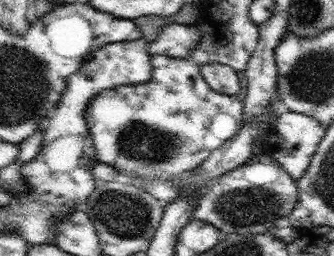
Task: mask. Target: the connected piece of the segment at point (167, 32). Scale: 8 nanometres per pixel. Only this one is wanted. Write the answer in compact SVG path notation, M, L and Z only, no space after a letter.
M171 23L161 27L158 37L149 43L151 57L162 54L175 58L187 58L202 39L198 28L193 25Z

